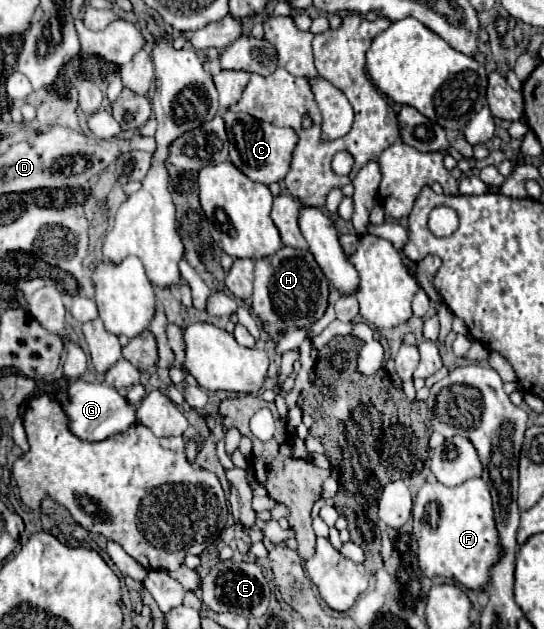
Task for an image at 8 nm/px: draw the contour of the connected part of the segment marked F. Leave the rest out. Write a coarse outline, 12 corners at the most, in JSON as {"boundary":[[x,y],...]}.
{"boundary":[[482,477],[426,481],[412,517],[426,577],[486,585],[500,549]]}

